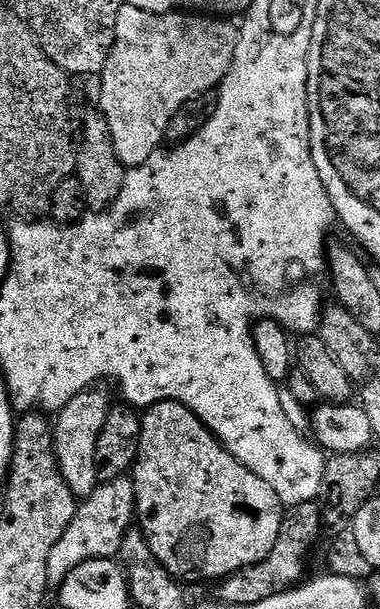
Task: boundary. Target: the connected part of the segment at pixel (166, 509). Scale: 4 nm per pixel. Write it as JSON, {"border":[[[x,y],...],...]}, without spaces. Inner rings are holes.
{"border":[[[174,401],[148,406],[141,420],[137,460],[131,480],[137,500],[136,524],[144,533],[155,559],[174,579],[220,582],[240,569],[265,560],[279,536],[283,506],[263,479],[248,470],[218,441],[217,436],[187,407]]]}

